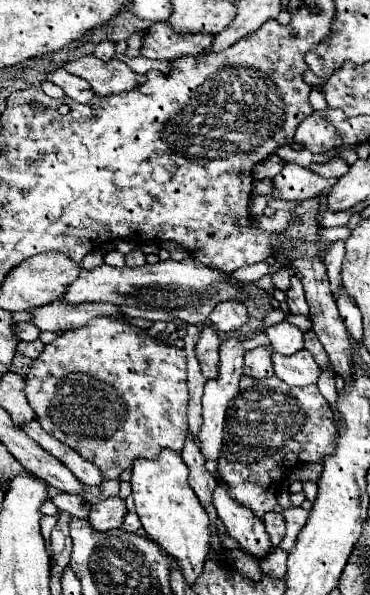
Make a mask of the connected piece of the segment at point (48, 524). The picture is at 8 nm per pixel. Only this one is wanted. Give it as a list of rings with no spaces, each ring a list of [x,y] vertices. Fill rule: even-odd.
[[[57,515],[54,516],[43,516],[40,522],[41,525],[41,533],[45,540],[46,550],[49,555],[50,565],[52,566],[54,561],[52,559],[52,551],[50,547],[50,534],[57,523]]]

